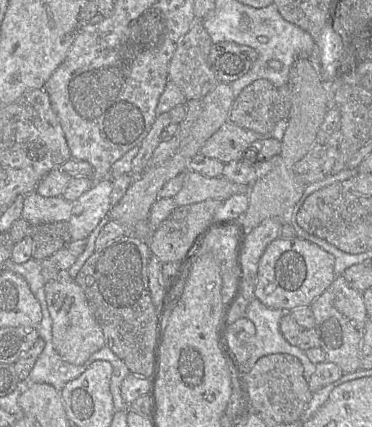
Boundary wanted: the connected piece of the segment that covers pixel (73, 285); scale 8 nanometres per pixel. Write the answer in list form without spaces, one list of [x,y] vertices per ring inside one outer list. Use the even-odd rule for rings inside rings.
[[[53,280],[45,282],[45,296],[48,311],[52,320],[53,346],[56,352],[64,361],[70,364],[84,364],[92,354],[102,349],[106,343],[105,336],[95,319],[83,290],[74,280],[67,283],[61,283],[58,280]]]

